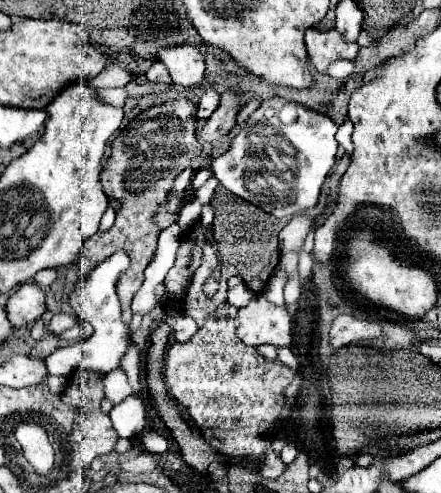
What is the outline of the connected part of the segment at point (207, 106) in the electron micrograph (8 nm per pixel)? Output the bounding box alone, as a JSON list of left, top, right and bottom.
[198,90,220,120]

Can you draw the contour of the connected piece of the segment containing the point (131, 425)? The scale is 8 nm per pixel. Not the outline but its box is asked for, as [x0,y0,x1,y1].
[110,396,144,439]

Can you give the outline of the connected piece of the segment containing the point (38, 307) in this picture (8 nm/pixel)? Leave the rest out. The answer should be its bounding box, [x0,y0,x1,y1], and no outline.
[6,282,44,328]

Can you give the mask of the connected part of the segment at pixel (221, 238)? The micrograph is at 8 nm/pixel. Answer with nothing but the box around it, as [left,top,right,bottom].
[184,186,288,326]

